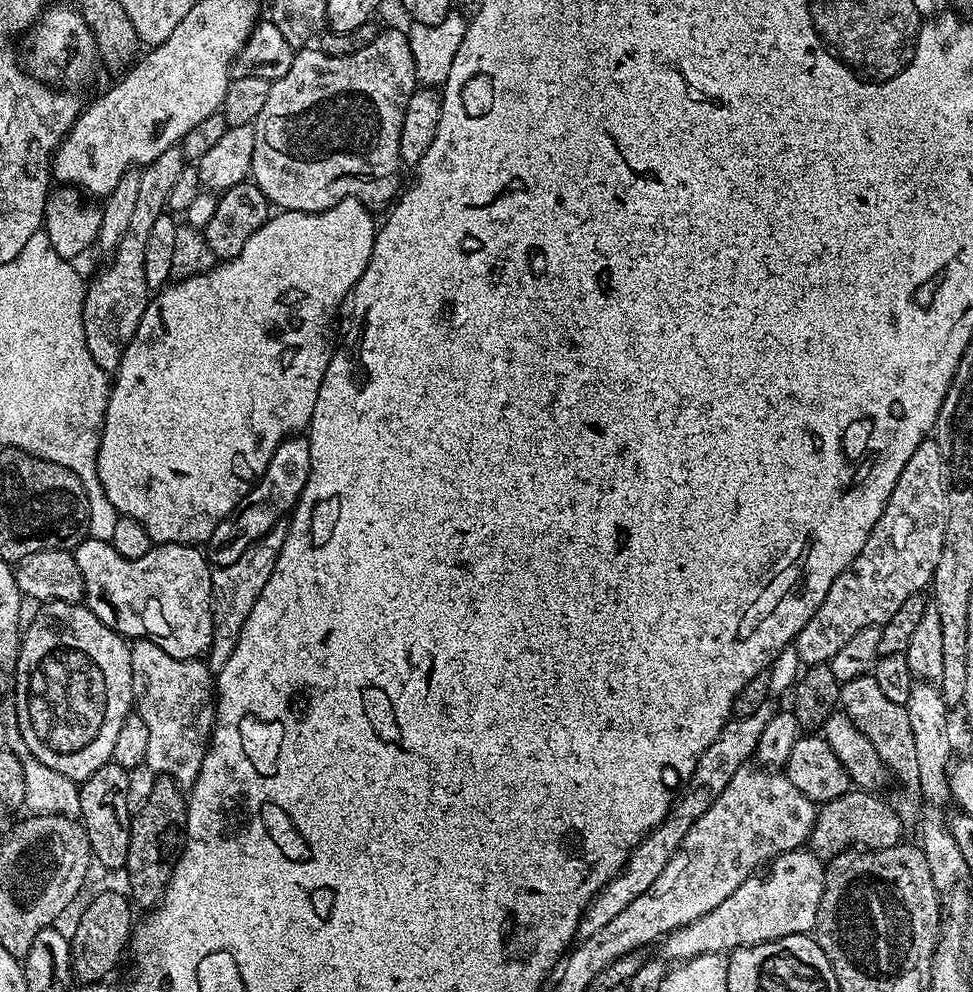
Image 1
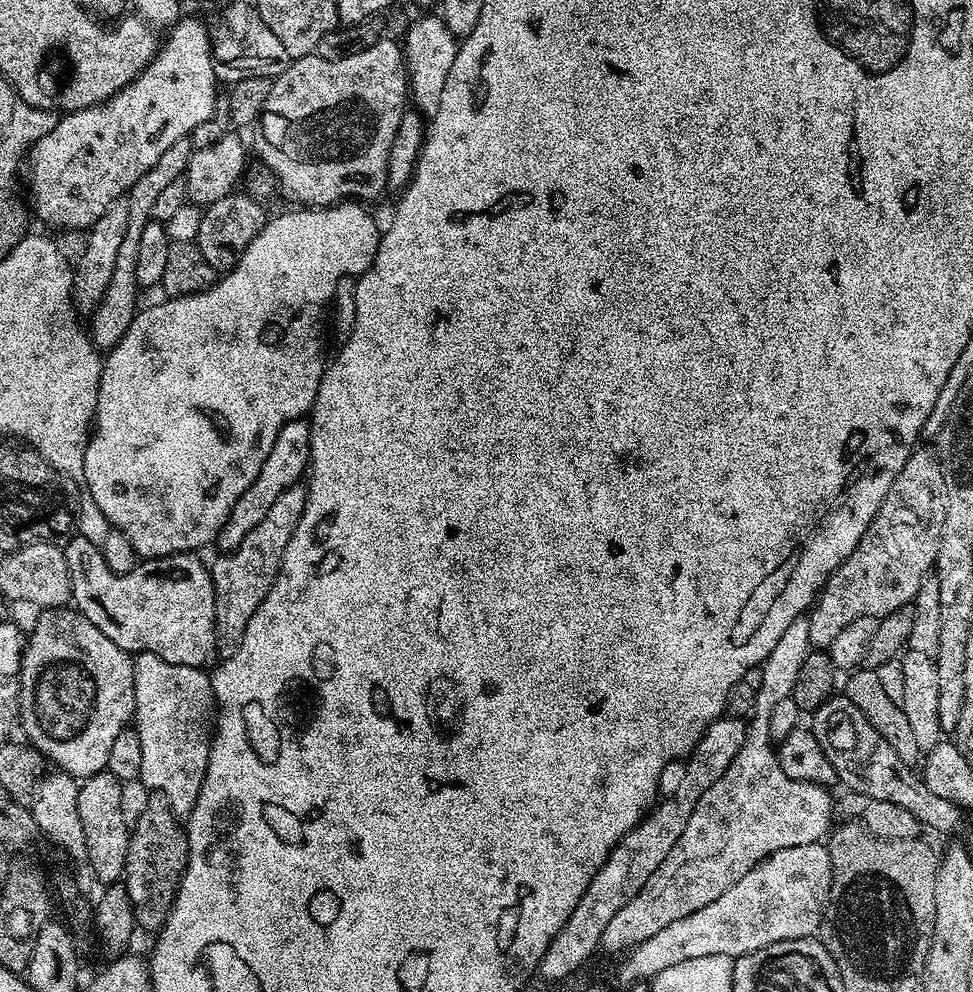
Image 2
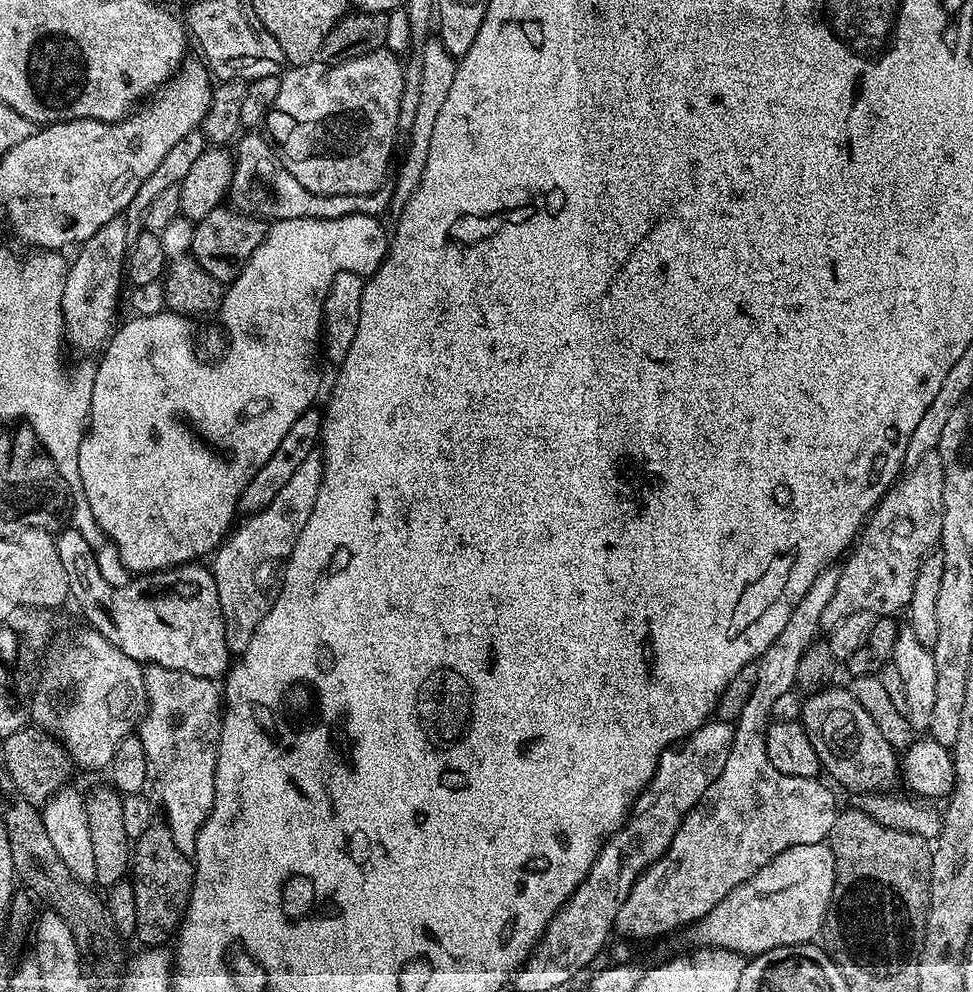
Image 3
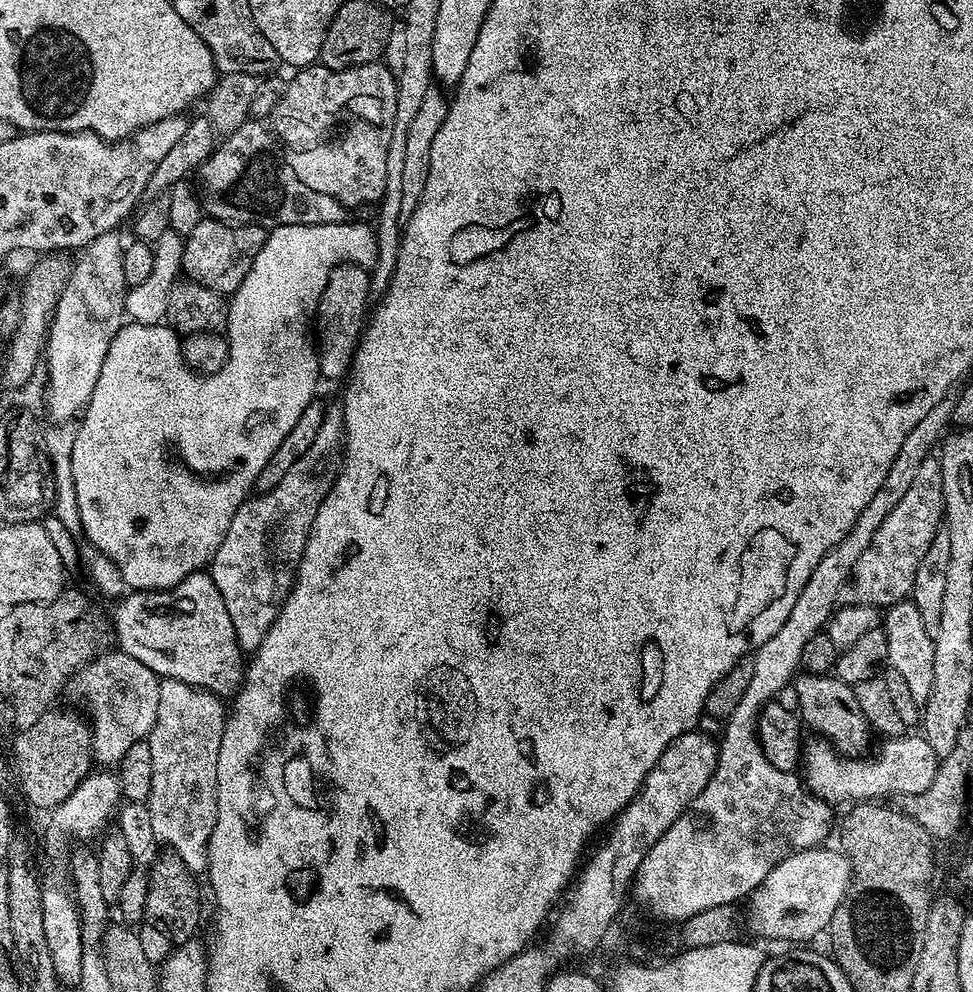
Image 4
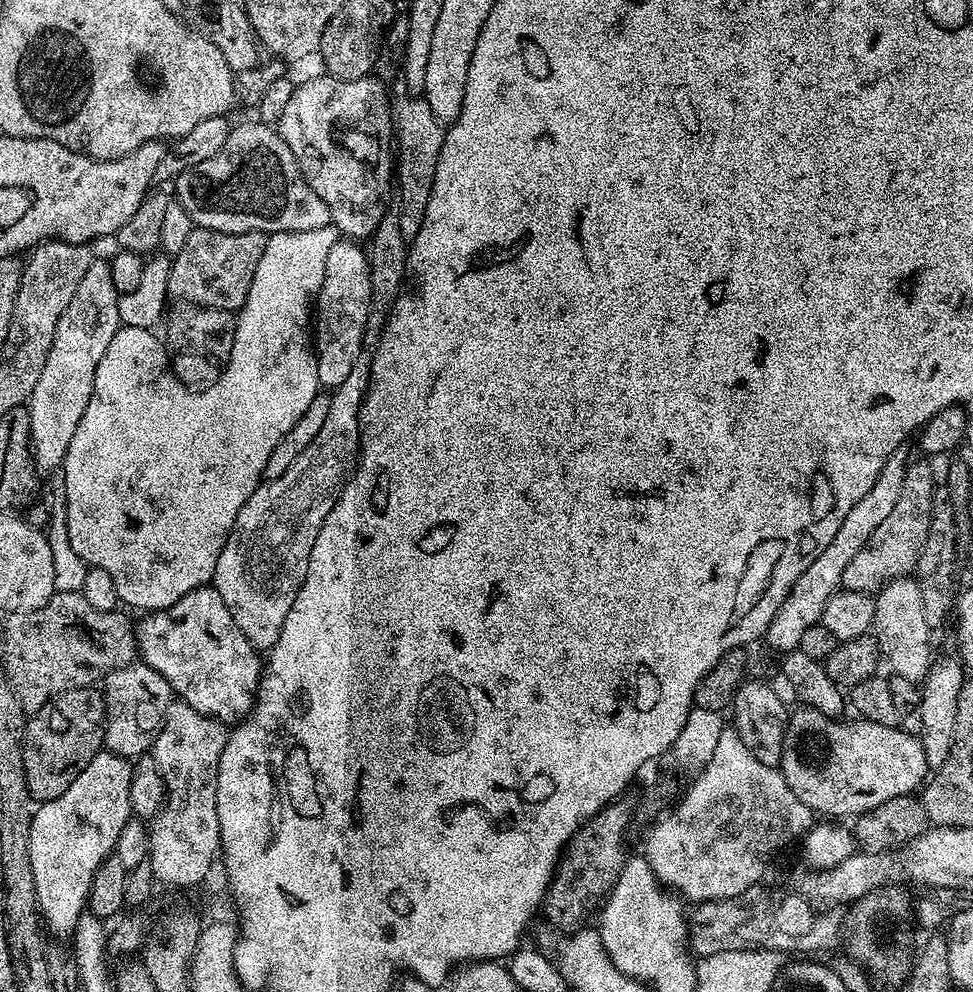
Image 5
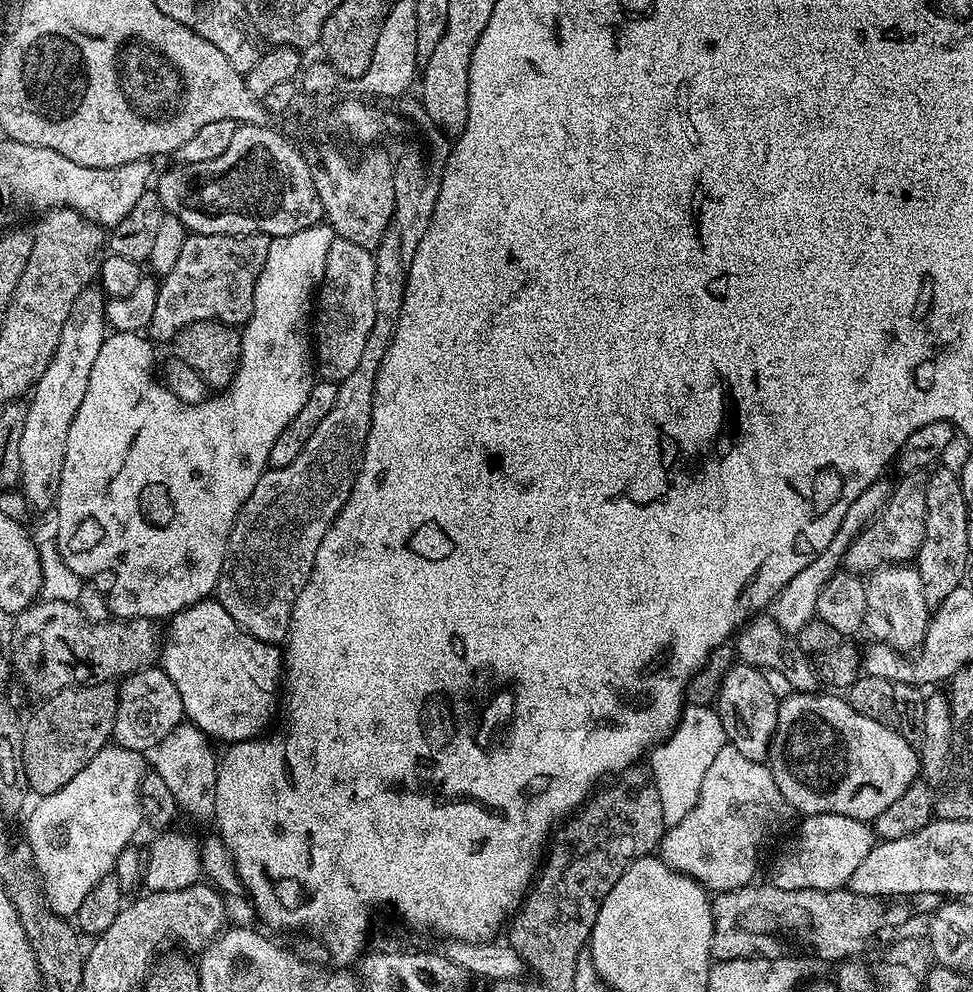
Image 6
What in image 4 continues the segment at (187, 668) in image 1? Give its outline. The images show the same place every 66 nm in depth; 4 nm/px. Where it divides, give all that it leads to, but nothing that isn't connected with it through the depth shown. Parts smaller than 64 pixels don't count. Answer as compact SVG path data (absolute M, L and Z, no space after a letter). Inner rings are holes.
M161 679L158 690L158 718L154 722L147 742L150 746L150 794L147 806L155 839L164 843L189 872L200 874L208 867L208 843L216 821L218 798L218 750L222 746L222 734L226 719L226 704L221 697L195 688L186 682Z

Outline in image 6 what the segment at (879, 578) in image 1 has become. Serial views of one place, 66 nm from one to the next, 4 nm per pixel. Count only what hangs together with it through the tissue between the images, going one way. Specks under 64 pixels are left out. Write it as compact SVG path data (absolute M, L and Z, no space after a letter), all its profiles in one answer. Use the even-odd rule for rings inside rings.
M923 471L900 476L884 508L854 538L844 555L843 567L857 574L871 574L884 564L902 564L915 561L926 534L926 482Z

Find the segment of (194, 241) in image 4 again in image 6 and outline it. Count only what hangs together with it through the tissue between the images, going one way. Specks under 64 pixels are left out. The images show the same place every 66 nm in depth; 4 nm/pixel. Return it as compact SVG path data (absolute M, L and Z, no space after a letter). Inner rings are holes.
M197 232L185 235L174 268L159 281L154 316L150 318L147 335L156 342L171 342L177 332L193 324L247 324L254 310L254 286L266 266L271 245L272 240L262 232L249 236Z

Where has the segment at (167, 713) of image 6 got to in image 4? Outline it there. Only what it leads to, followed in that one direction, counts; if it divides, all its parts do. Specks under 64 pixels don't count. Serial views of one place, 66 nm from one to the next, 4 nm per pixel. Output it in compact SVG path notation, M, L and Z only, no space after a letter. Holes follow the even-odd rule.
M119 650L101 652L72 677L70 690L72 687L73 694L84 700L88 707L86 716L91 727L91 755L97 765L119 765L122 754L126 754L134 742L147 740L158 718L160 682L161 677L152 672L150 666L142 666L138 658L130 658L130 654Z

